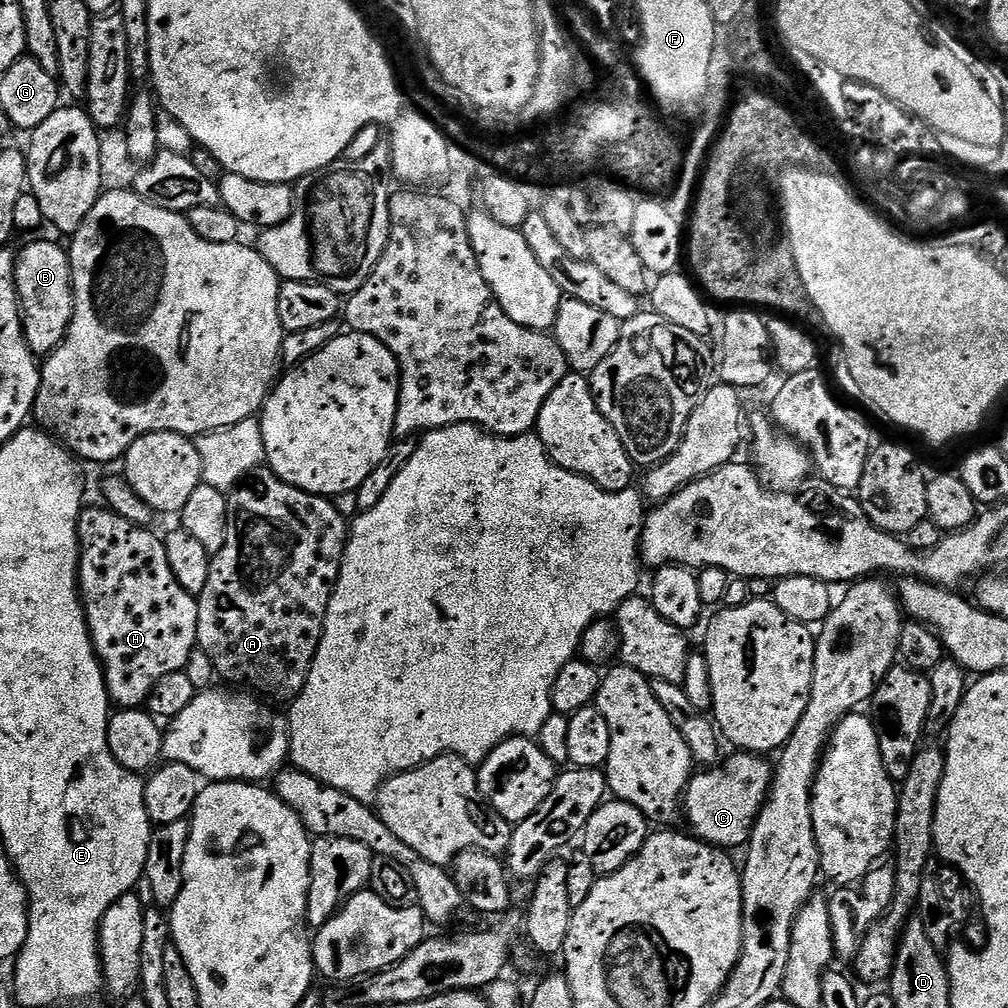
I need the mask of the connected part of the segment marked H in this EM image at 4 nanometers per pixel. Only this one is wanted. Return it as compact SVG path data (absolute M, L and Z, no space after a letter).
M107 506L100 508L85 507L80 514L80 520L76 524L80 535L80 599L84 602L84 616L88 619L88 629L92 634L92 645L96 648L96 656L100 665L104 668L104 681L108 687L109 701L117 709L140 708L147 705L148 696L154 690L158 678L166 678L166 674L184 671L186 662L192 652L197 651L196 635L198 634L198 600L190 595L174 578L174 570L170 570L170 558L166 558L166 546L163 539L150 532L147 527L134 526L126 518L122 518Z

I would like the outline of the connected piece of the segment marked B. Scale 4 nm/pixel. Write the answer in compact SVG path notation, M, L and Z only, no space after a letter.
M36 240L24 249L16 252L16 265L14 266L16 279L16 293L20 299L20 315L24 318L24 337L28 349L37 357L44 358L55 352L56 347L64 341L68 332L68 324L72 321L72 262L67 251L64 252L56 244L48 240Z

